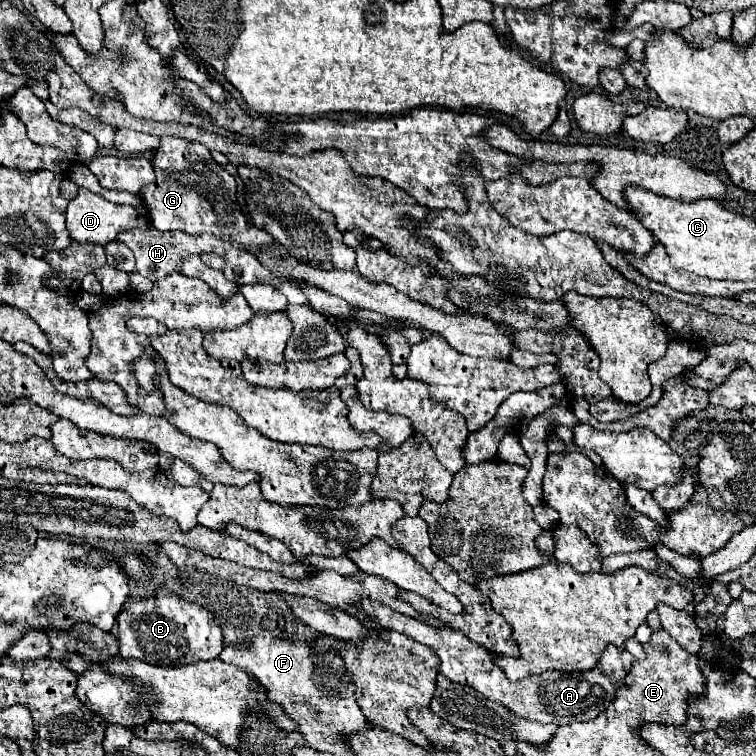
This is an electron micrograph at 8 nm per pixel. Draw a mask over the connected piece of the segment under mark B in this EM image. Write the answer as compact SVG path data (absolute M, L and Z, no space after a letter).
M159 585L155 587L155 597L143 597L137 601L127 601L123 605L123 611L117 617L119 621L119 655L125 659L143 659L151 665L185 665L185 663L195 663L195 661L211 661L217 659L219 653L223 651L223 633L221 627L215 623L213 615L195 605L187 603L181 597L173 595L169 589L161 589Z

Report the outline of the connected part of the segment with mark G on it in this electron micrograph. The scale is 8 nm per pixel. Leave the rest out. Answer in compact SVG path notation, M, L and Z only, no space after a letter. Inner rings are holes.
M161 137L161 145L155 151L153 167L155 167L157 179L155 179L155 183L143 187L141 199L149 207L151 223L155 229L159 229L159 231L179 229L179 231L191 233L191 235L211 233L223 241L235 241L243 247L279 247L277 241L273 239L273 235L269 235L269 231L255 227L249 221L249 217L241 211L241 205L237 203L237 197L235 197L237 185L233 183L233 175L229 175L225 171L225 167L221 167L211 157L211 151L207 151L207 147L203 147L201 143L191 143L191 141L185 141L179 137Z

